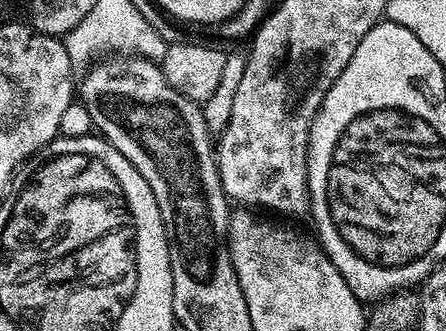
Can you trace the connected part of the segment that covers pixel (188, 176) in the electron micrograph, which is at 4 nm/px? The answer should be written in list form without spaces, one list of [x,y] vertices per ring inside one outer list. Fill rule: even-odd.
[[[110,55],[91,64],[80,77],[76,93],[91,115],[93,128],[110,142],[152,187],[160,207],[162,222],[170,239],[170,266],[172,279],[182,281],[236,282],[236,271],[230,258],[230,214],[228,200],[218,174],[218,158],[212,134],[206,125],[201,104],[190,101],[168,79],[164,79],[162,66],[157,61],[137,55]]]

